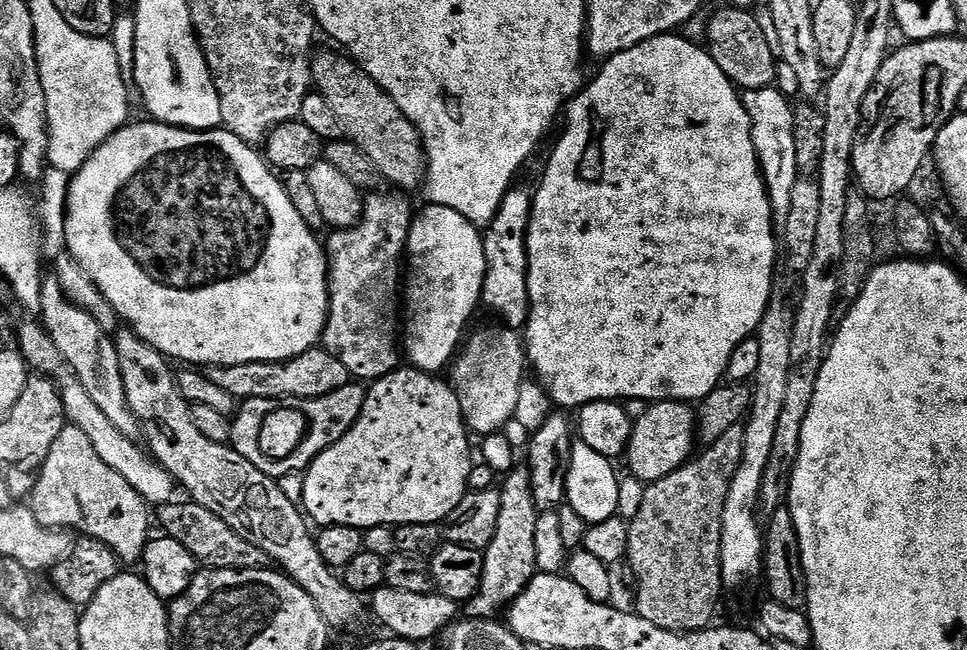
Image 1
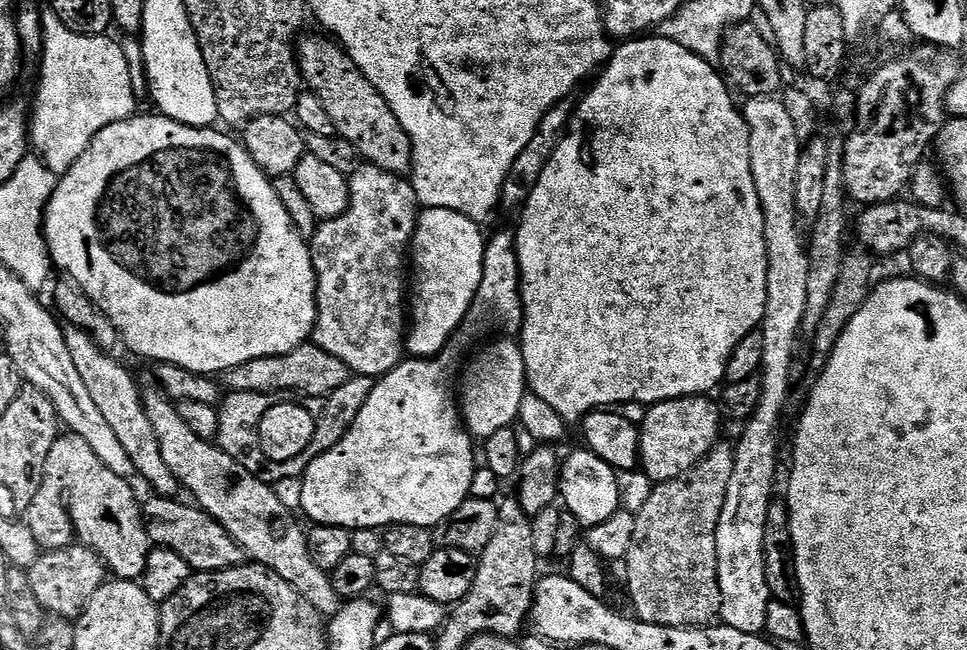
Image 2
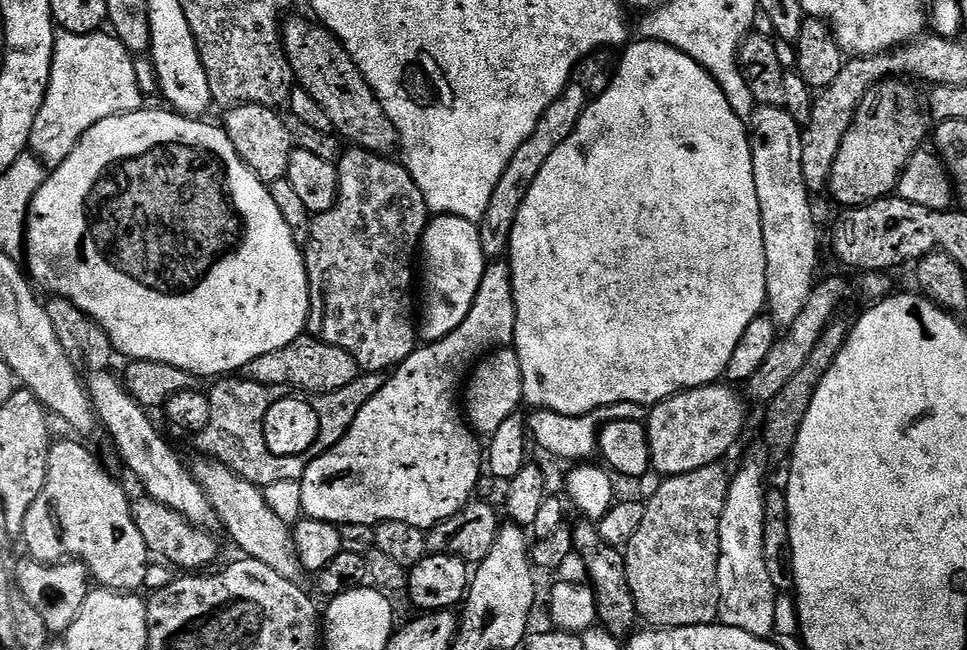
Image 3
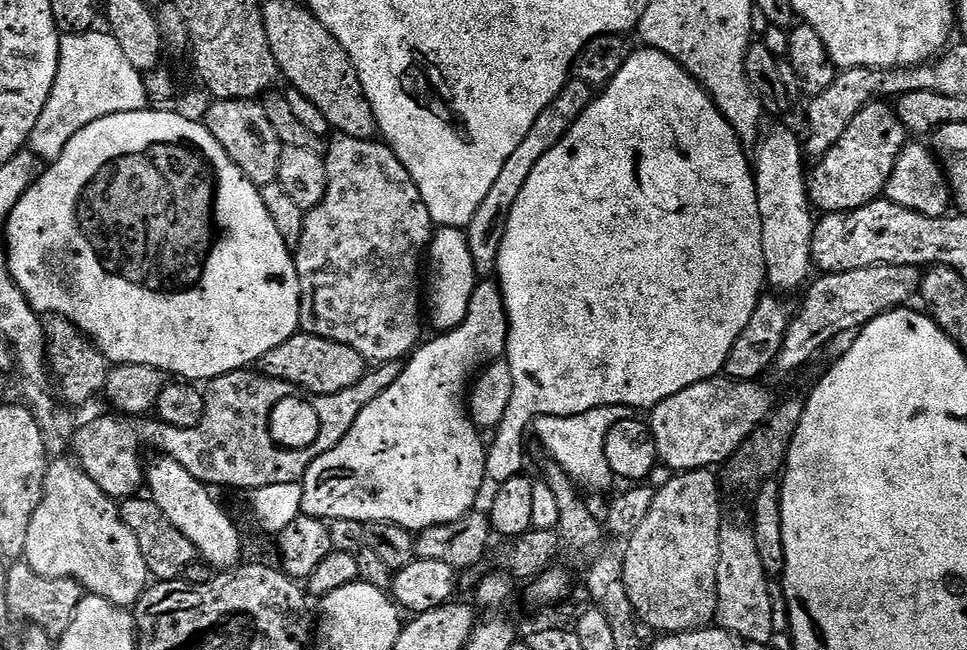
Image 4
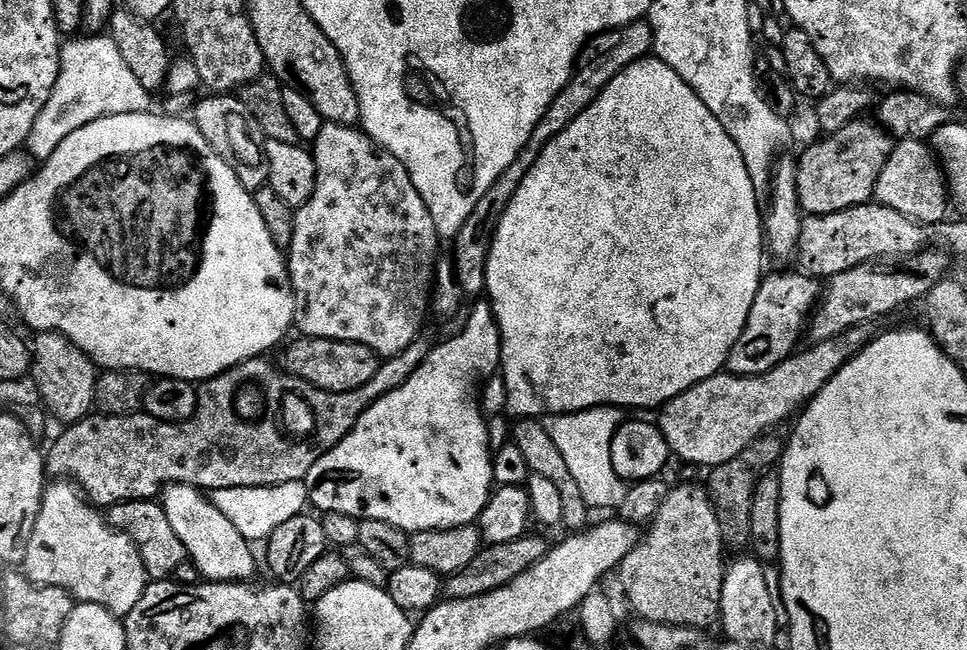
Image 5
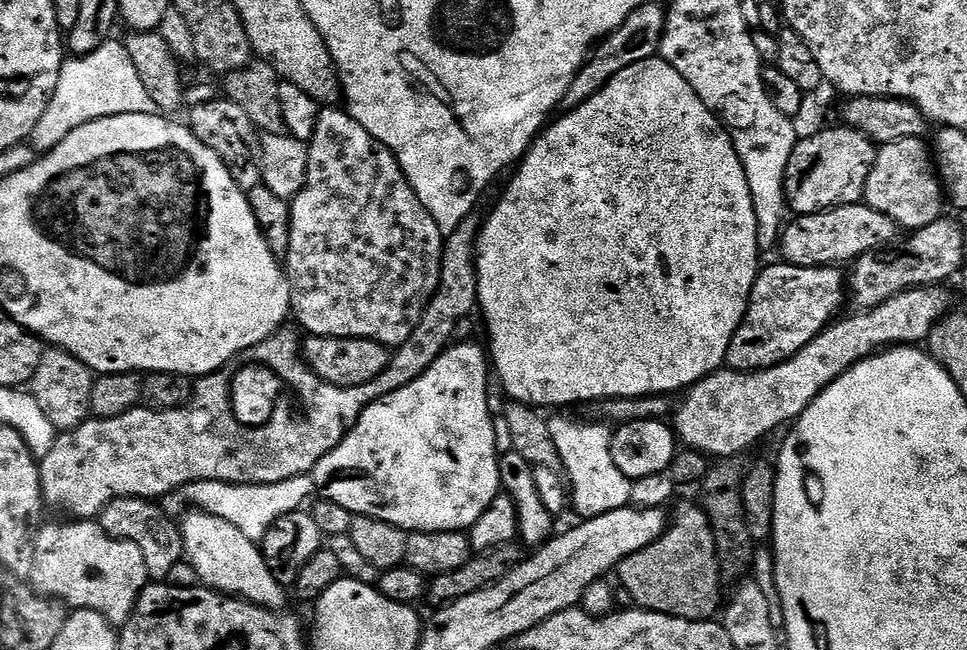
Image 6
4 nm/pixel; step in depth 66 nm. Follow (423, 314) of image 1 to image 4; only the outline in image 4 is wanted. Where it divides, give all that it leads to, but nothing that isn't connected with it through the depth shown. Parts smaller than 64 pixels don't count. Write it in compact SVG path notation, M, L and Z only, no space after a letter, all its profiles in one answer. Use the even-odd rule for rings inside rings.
M440 228L428 245L426 271L422 276L422 304L426 309L427 323L429 320L437 333L458 327L470 310L470 298L477 283L467 235L459 228Z

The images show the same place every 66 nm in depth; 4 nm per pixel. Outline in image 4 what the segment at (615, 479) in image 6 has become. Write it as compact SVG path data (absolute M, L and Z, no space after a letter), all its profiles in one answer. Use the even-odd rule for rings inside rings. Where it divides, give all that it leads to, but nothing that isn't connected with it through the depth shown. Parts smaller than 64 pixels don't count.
M619 404L609 408L595 408L577 416L543 416L534 425L536 436L545 450L549 452L551 463L562 466L569 478L576 481L581 489L604 492L614 482L610 463L606 458L606 438L612 427L623 420L637 419L635 408Z

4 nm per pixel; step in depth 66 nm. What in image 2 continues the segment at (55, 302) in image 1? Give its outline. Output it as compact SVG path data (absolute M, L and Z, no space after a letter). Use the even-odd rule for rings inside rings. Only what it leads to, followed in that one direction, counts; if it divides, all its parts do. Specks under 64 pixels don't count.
M69 327L64 333L66 347L70 349L70 358L74 358L74 367L78 370L86 390L92 401L98 406L98 411L106 418L106 423L114 430L118 442L122 442L126 454L130 454L130 462L134 462L136 476L144 479L152 487L151 491L158 496L175 497L178 492L178 485L174 474L170 474L170 466L162 459L162 446L158 446L158 438L154 435L154 426L150 426L150 418L144 413L144 401L142 399L142 388L136 385L136 380L115 360L112 354L99 348L92 335L84 332L78 327Z

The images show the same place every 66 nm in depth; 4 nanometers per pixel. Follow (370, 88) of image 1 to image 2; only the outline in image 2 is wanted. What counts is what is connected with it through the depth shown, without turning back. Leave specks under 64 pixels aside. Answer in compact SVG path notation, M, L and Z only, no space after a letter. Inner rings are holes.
M305 35L296 49L296 61L300 64L300 74L307 91L322 98L322 106L326 106L330 118L334 118L336 136L353 144L367 163L387 172L407 173L412 167L412 143L406 130L402 130L402 122L394 118L394 110L390 110L386 98L374 90L366 74L358 70L356 63L335 39L319 35Z

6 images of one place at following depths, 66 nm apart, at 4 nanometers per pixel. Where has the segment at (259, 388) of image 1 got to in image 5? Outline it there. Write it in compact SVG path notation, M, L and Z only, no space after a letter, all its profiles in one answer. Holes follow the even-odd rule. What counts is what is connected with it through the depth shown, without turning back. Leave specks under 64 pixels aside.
M301 335L284 352L283 371L290 376L305 380L310 386L327 392L349 392L358 390L358 386L366 386L374 374L378 374L382 363L381 357L368 346L358 342L342 342L330 338L314 338Z

